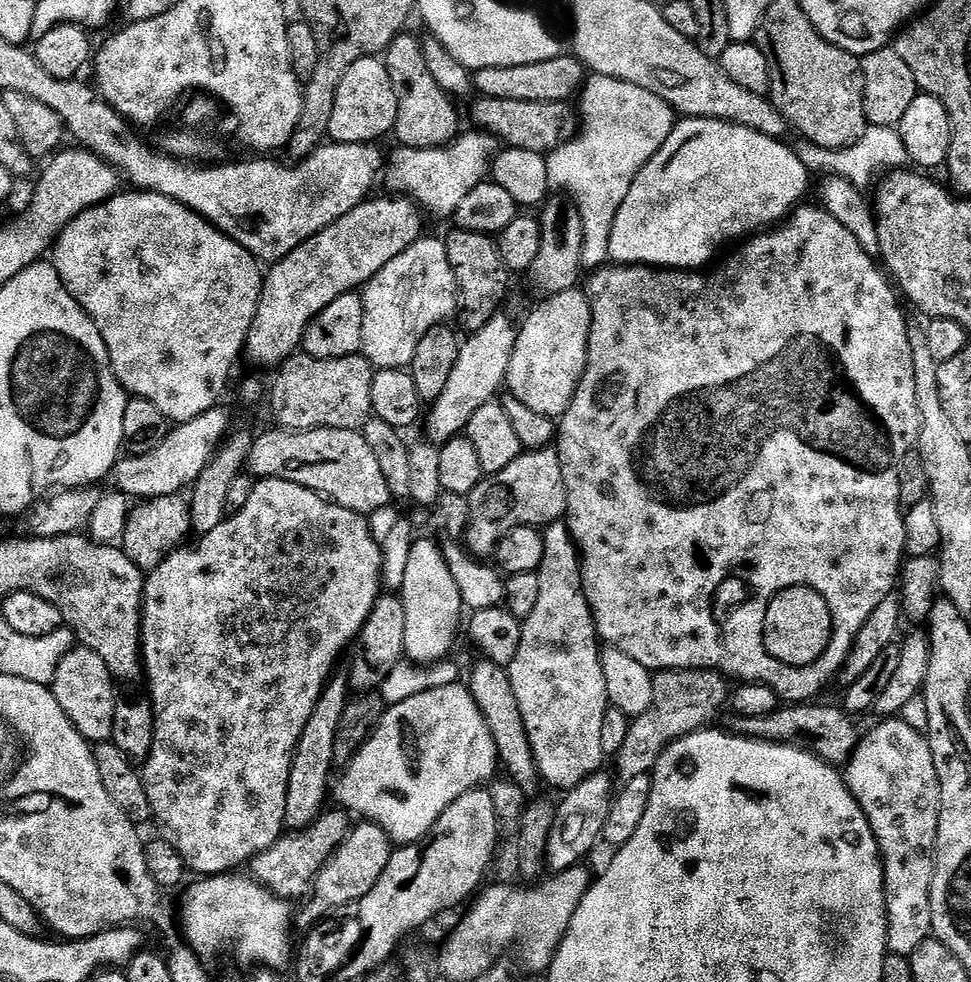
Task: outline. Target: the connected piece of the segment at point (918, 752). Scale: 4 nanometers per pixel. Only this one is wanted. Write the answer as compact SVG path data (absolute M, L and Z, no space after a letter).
M884 718L877 728L859 737L856 749L842 775L850 794L858 802L870 822L870 830L880 847L884 862L884 901L888 911L888 951L893 956L911 957L922 942L932 936L930 918L930 886L936 865L936 835L940 817L938 770L934 770L934 754L930 754L928 737L923 731L911 729L901 718Z

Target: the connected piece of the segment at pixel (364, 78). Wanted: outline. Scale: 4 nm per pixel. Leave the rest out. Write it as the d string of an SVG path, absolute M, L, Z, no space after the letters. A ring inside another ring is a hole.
M369 54L363 56L338 82L338 94L334 98L334 110L330 113L327 139L334 144L371 144L380 142L384 135L396 127L398 118L398 94L394 94L394 82L383 59Z

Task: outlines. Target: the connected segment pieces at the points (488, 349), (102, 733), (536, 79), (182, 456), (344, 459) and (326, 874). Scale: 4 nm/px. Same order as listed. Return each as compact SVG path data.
M497 314L490 322L486 322L486 326L482 326L482 330L471 333L461 343L458 360L454 362L454 368L450 370L450 376L446 378L446 386L442 389L442 394L438 394L436 400L431 401L429 410L426 412L426 420L428 416L428 436L427 439L437 446L443 446L447 440L457 439L467 429L470 418L474 414L474 410L478 410L478 406L486 406L493 403L497 399L496 391L505 387L508 379L508 367L510 366L510 358L514 350L514 342L516 341L517 325L512 325L512 320L505 314Z
M74 646L62 658L62 662L58 662L58 670L50 685L54 698L58 698L58 706L62 706L66 718L70 718L78 734L82 734L82 738L93 745L111 741L114 706L118 699L115 683L117 684L117 681L111 668L89 648Z
M561 54L526 66L478 68L472 76L472 87L480 96L515 98L517 102L568 102L572 95L573 99L583 89L585 83L585 66L575 54Z
M223 406L206 410L198 418L190 418L184 424L169 427L166 438L150 454L141 456L125 455L116 461L116 467L110 473L115 491L124 493L129 498L140 502L156 502L159 496L172 496L175 492L191 489L196 483L198 474L212 461L212 455L220 447L230 431L228 412Z
M279 426L273 429L252 441L246 464L249 469L252 467L253 477L298 482L298 486L306 486L338 506L361 514L371 514L393 503L394 497L386 486L386 478L382 478L374 453L366 446L363 431L315 428L289 432Z
M367 822L357 823L316 875L306 900L308 905L298 912L299 927L301 924L301 929L307 930L320 917L327 916L336 909L353 904L358 898L370 894L370 890L374 890L374 882L382 878L382 870L386 870L386 862L390 862L393 851L391 836L385 834L379 826Z

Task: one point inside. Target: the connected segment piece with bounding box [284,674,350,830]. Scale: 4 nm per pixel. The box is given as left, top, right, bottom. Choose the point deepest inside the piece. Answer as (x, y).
(313, 759)

